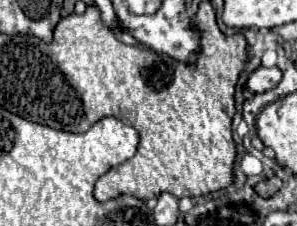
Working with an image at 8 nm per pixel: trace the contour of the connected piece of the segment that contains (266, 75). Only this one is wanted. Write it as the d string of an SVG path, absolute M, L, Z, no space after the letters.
M259 66L247 80L247 88L251 88L253 92L267 92L267 90L273 90L279 82L281 82L281 70L277 66L273 68L265 68L265 66Z

